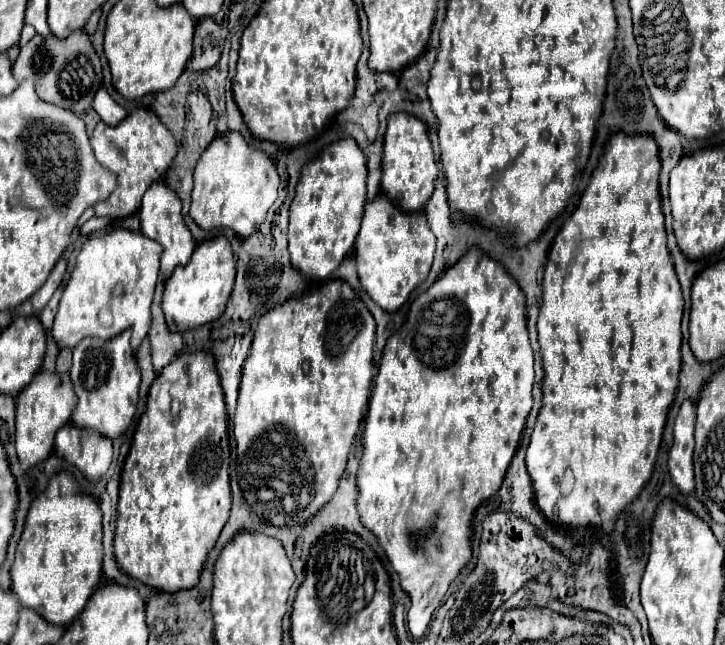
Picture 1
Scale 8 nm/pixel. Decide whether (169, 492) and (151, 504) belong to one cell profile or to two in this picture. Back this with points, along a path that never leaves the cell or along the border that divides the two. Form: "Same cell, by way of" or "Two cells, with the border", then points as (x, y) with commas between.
Same cell, by way of (160, 500)

